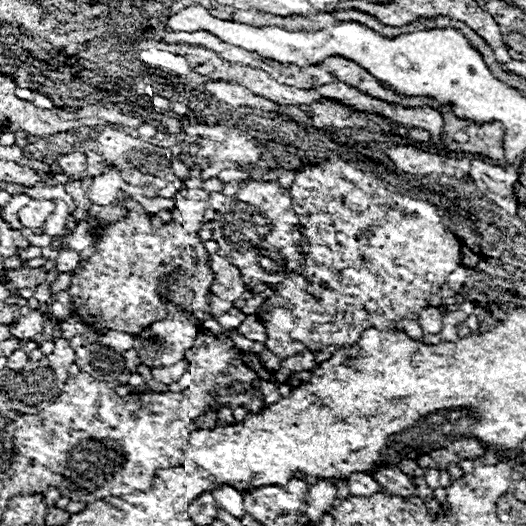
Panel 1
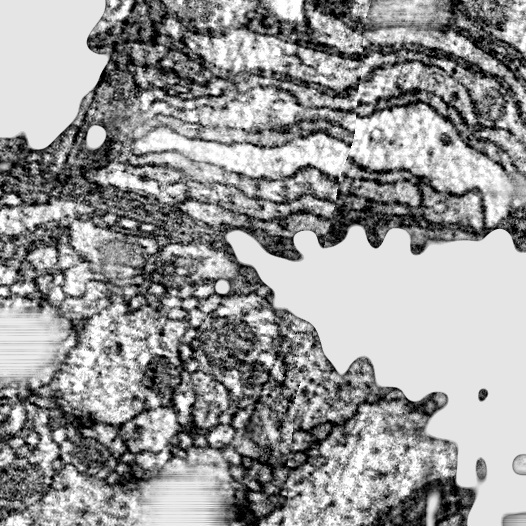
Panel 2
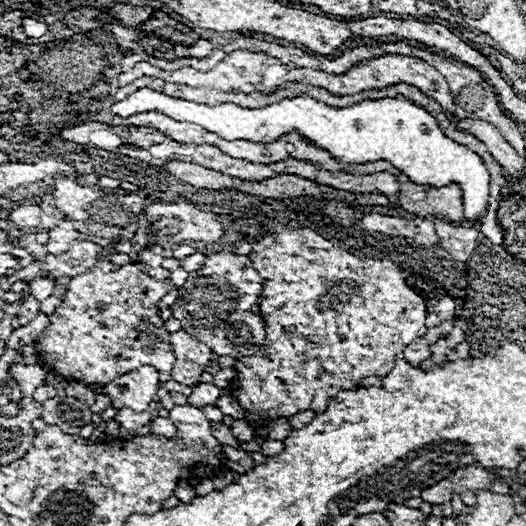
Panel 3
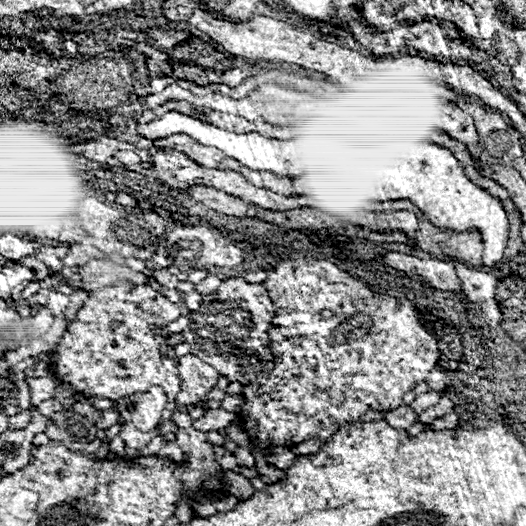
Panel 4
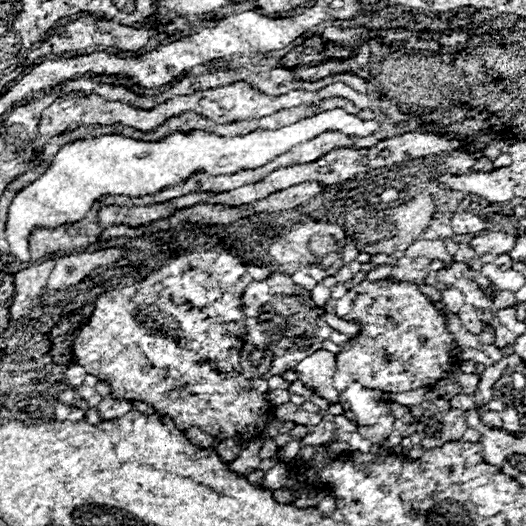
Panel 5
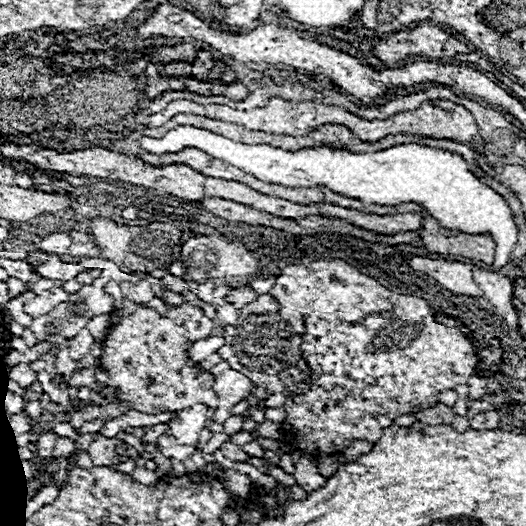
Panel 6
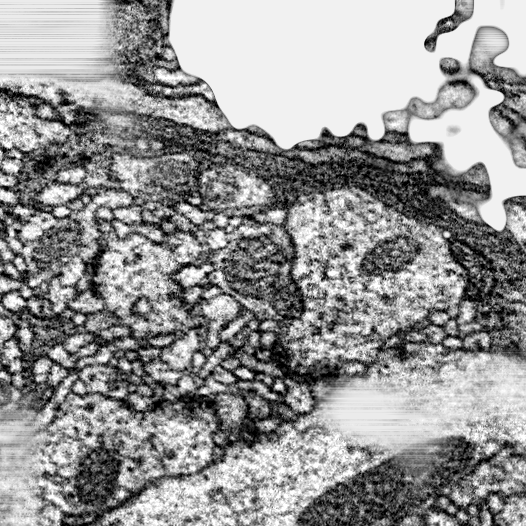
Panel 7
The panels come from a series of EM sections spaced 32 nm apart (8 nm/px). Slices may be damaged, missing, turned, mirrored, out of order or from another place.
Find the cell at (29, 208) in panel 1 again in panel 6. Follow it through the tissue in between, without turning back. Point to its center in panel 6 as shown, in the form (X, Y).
(44, 303)

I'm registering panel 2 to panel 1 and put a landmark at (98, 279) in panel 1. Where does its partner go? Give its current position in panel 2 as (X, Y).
(78, 371)

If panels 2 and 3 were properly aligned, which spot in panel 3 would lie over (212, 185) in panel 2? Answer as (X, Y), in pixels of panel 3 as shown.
(195, 144)

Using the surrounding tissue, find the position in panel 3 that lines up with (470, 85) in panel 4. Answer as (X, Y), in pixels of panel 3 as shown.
(439, 43)

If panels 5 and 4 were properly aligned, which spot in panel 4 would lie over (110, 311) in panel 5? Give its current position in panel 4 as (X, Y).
(401, 318)

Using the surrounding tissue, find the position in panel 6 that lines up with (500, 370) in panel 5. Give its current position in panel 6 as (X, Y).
(53, 396)

